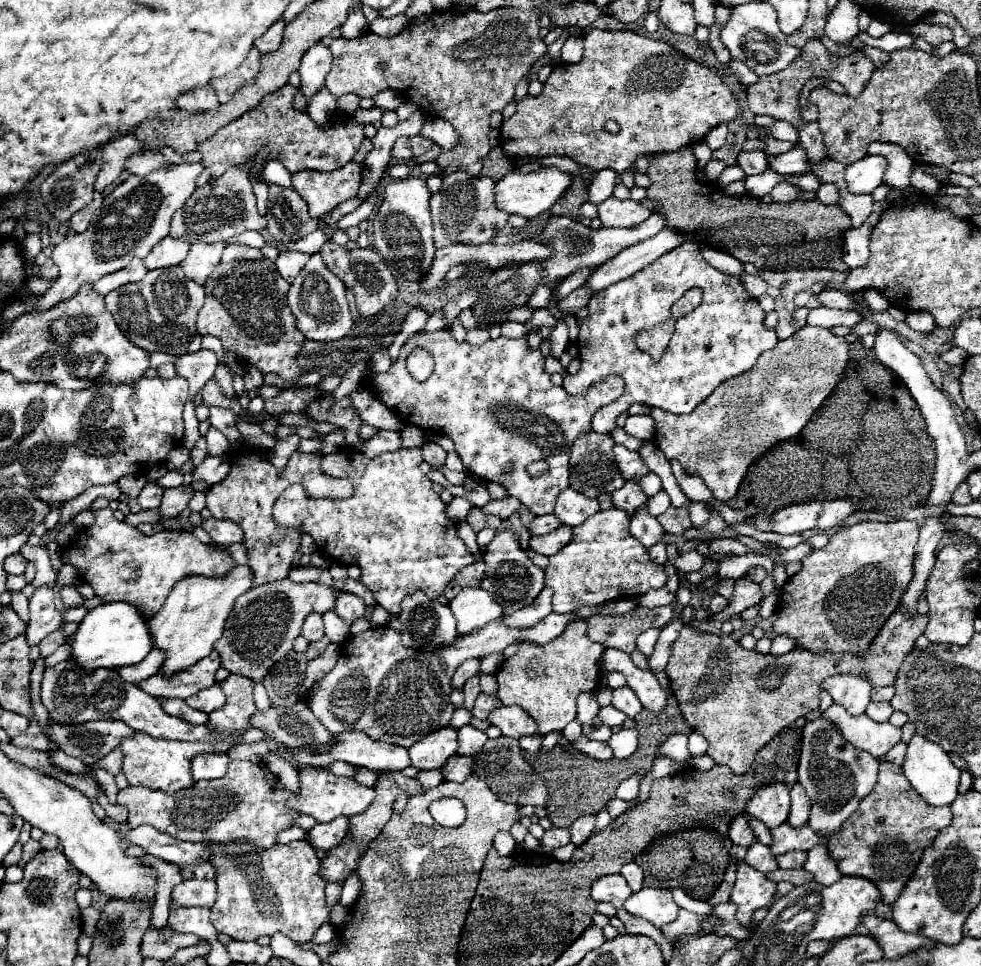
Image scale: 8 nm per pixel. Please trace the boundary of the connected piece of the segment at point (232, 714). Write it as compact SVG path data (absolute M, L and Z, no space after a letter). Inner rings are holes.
M229 674L223 682L219 682L219 686L225 692L227 702L223 708L211 712L211 726L227 734L241 734L249 728L249 718L255 712L251 680L245 676Z

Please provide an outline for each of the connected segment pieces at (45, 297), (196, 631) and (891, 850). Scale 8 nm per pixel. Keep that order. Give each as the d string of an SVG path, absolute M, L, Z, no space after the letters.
M171 164L167 168L157 168L147 176L129 176L121 182L103 200L85 232L67 236L53 248L51 258L59 268L59 278L55 286L37 298L31 312L53 308L75 296L83 284L95 284L95 280L125 268L133 258L145 258L153 246L169 234L171 216L183 208L185 200L195 190L195 178L201 170L201 164Z
M235 566L231 572L227 572L227 576L221 578L185 576L183 580L179 580L179 584L175 584L167 602L149 620L155 646L167 650L167 658L161 666L167 676L193 666L213 650L213 644L215 640L219 640L223 624L231 614L237 596L251 588L251 578L253 576L249 566Z
M881 762L879 780L869 796L863 798L859 810L829 838L829 854L847 876L863 876L877 884L883 902L891 904L903 884L911 878L923 850L933 844L939 830L951 824L949 806L931 806L911 788L903 770L891 762Z

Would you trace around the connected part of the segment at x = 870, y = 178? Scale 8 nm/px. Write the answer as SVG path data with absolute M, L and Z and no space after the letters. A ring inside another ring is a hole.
M865 156L845 169L845 182L851 194L871 194L883 182L887 160L883 156Z

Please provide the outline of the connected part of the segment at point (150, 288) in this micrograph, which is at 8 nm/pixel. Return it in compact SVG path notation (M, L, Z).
M177 266L167 270L153 270L143 280L123 284L123 288L117 288L105 296L107 310L125 336L129 336L129 342L147 352L165 352L171 356L181 356L187 352L189 342L197 332L195 320L203 302L203 286L185 278Z

